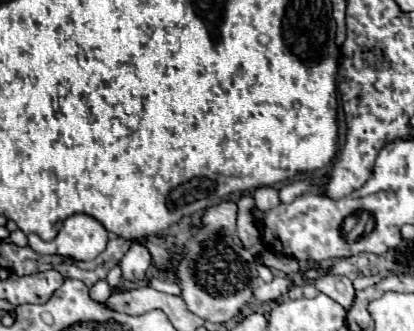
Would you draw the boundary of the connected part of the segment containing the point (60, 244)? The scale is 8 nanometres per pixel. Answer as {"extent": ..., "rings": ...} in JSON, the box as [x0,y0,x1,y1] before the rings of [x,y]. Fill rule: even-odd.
{"extent":[28,214,108,260],"rings":[[[88,214],[66,218],[58,236],[44,242],[36,234],[28,234],[28,246],[38,254],[60,254],[72,260],[94,260],[108,242],[106,228]]]}

